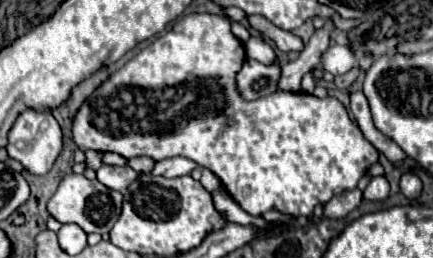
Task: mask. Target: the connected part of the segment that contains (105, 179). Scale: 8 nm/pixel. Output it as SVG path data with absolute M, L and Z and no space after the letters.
M102 164L96 170L96 178L108 188L124 192L138 178L138 172L132 170L130 166L108 166L108 164Z

